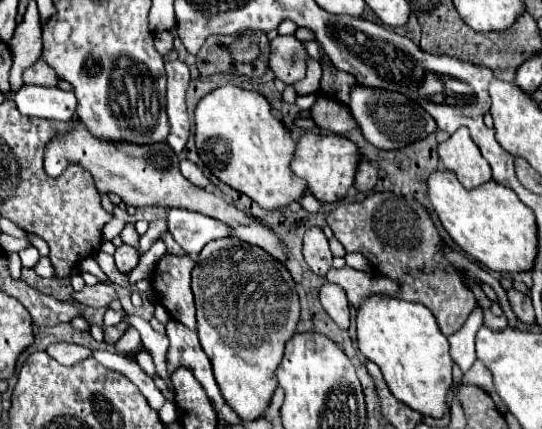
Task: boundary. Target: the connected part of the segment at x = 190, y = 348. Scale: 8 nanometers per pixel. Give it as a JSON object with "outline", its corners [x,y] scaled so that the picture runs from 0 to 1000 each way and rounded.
{"outline":[[[315,744],[308,753],[308,786],[315,795],[312,818],[308,818],[308,874],[312,874],[312,883],[330,851],[352,860],[363,874],[363,888],[371,893],[371,902],[378,907],[389,944],[404,963],[408,949],[415,944],[415,930],[411,930],[411,921],[400,902],[400,888],[393,879],[389,841],[382,837],[382,828],[375,823],[371,804],[367,804],[363,776],[349,772],[345,762],[334,762],[334,753]]]}

